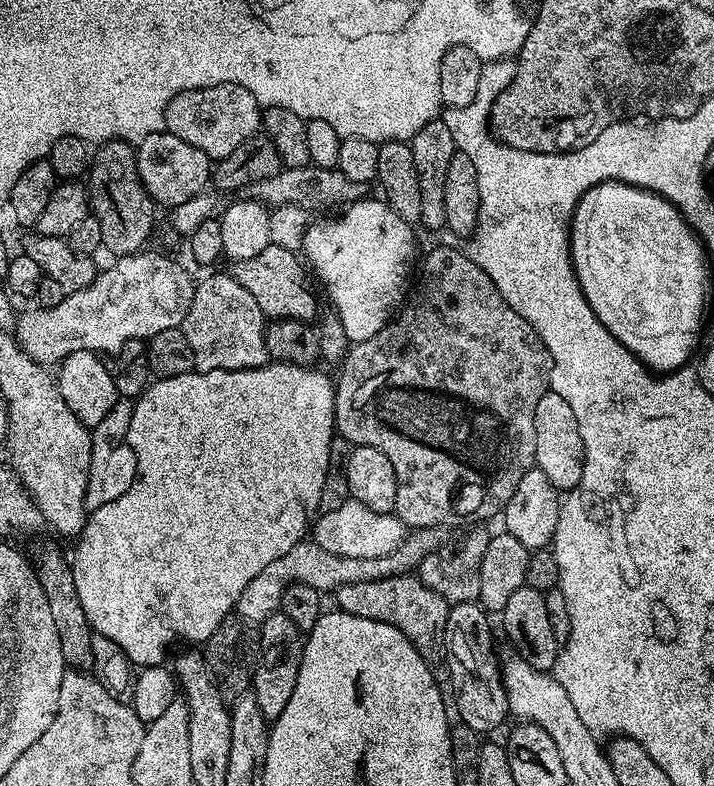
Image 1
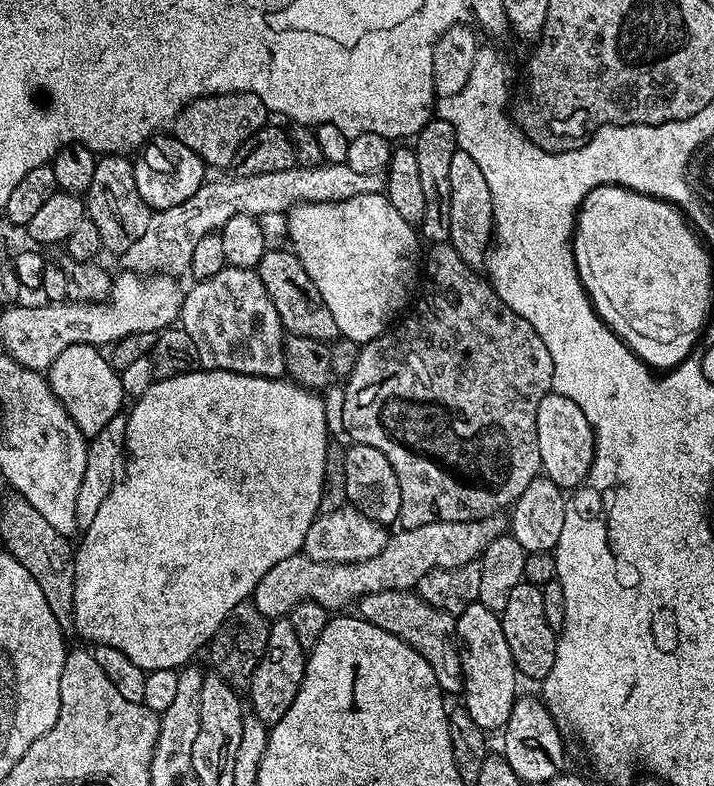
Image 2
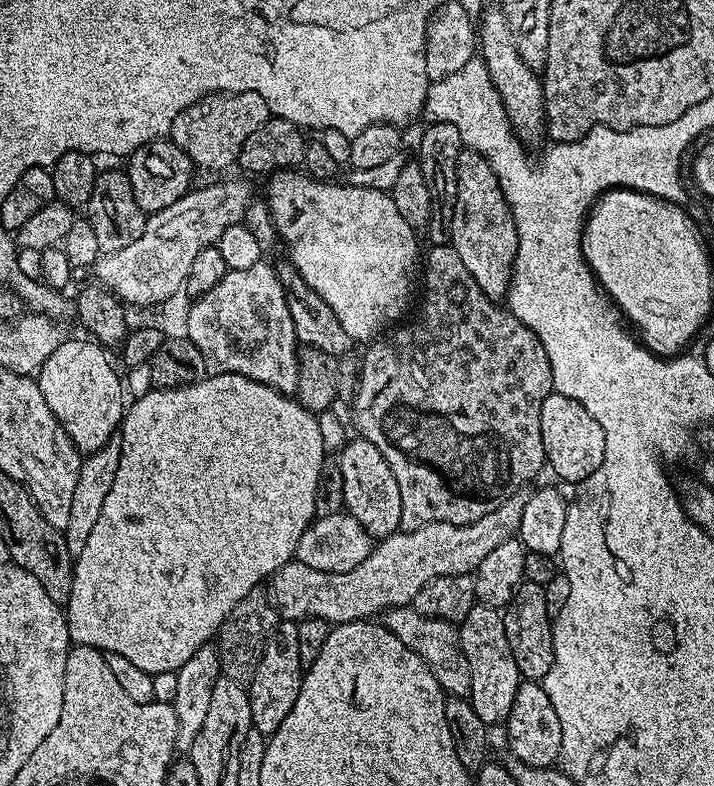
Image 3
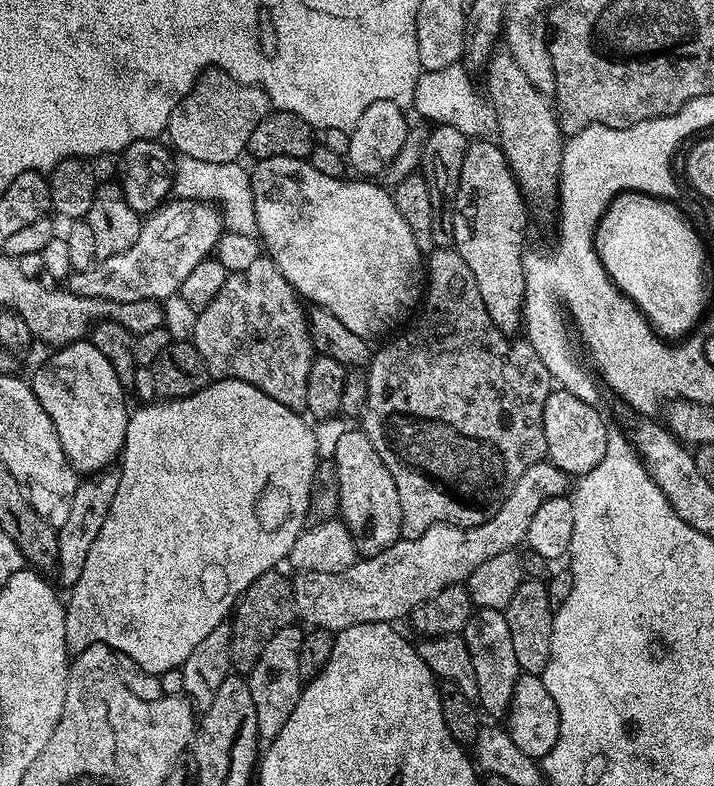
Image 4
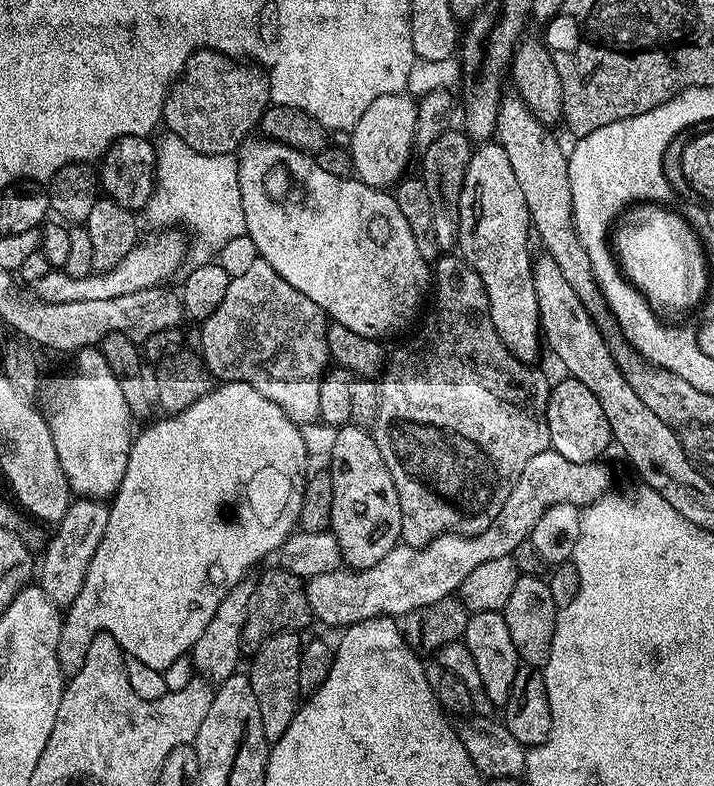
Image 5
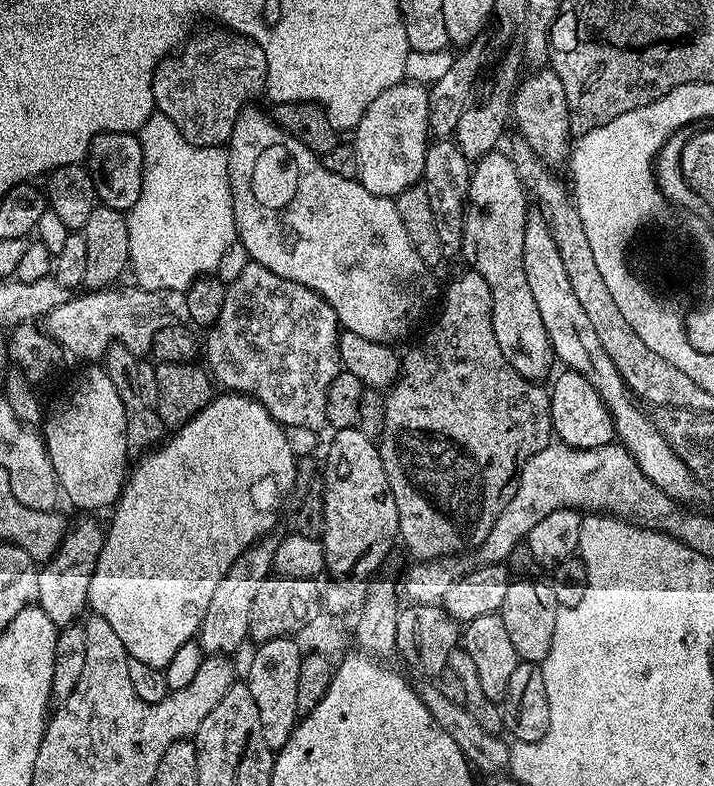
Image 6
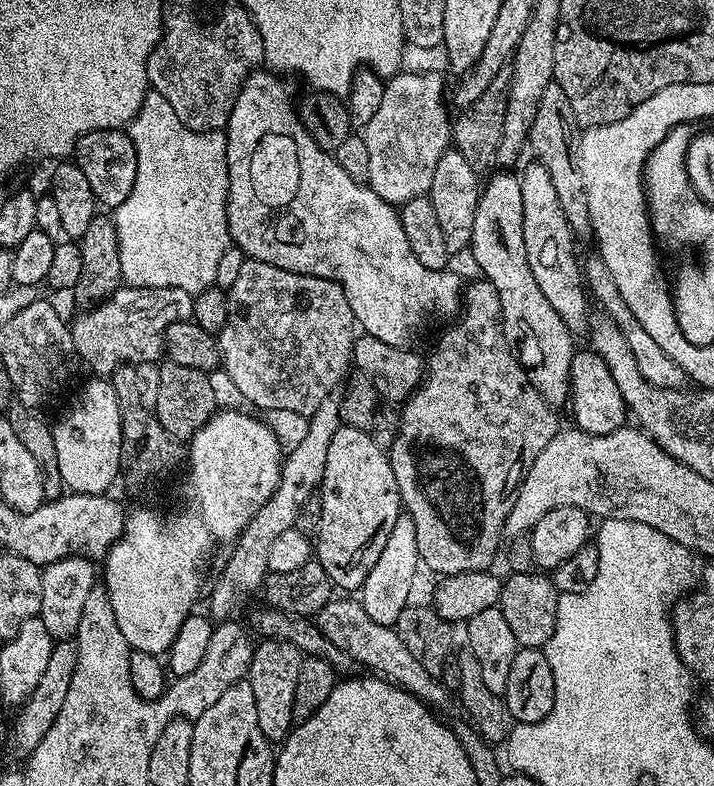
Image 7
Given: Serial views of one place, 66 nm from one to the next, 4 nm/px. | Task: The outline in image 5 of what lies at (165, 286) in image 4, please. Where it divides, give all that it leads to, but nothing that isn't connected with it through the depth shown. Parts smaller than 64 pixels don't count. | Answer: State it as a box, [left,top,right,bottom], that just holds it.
[34,227,190,302]

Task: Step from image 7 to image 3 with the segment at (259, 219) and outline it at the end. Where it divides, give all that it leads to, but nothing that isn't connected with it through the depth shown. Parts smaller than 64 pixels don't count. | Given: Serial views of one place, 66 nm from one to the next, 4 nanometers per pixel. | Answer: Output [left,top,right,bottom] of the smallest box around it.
[267,170,422,342]

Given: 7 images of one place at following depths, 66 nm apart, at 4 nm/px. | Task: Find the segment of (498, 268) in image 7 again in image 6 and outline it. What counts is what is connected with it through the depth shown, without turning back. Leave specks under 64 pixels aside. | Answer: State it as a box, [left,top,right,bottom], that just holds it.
[462,150,554,381]

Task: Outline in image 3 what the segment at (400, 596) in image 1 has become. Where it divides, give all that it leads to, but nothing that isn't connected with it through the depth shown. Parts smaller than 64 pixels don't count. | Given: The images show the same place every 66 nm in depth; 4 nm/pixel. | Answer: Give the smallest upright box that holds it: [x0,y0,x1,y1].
[382,606,470,697]

